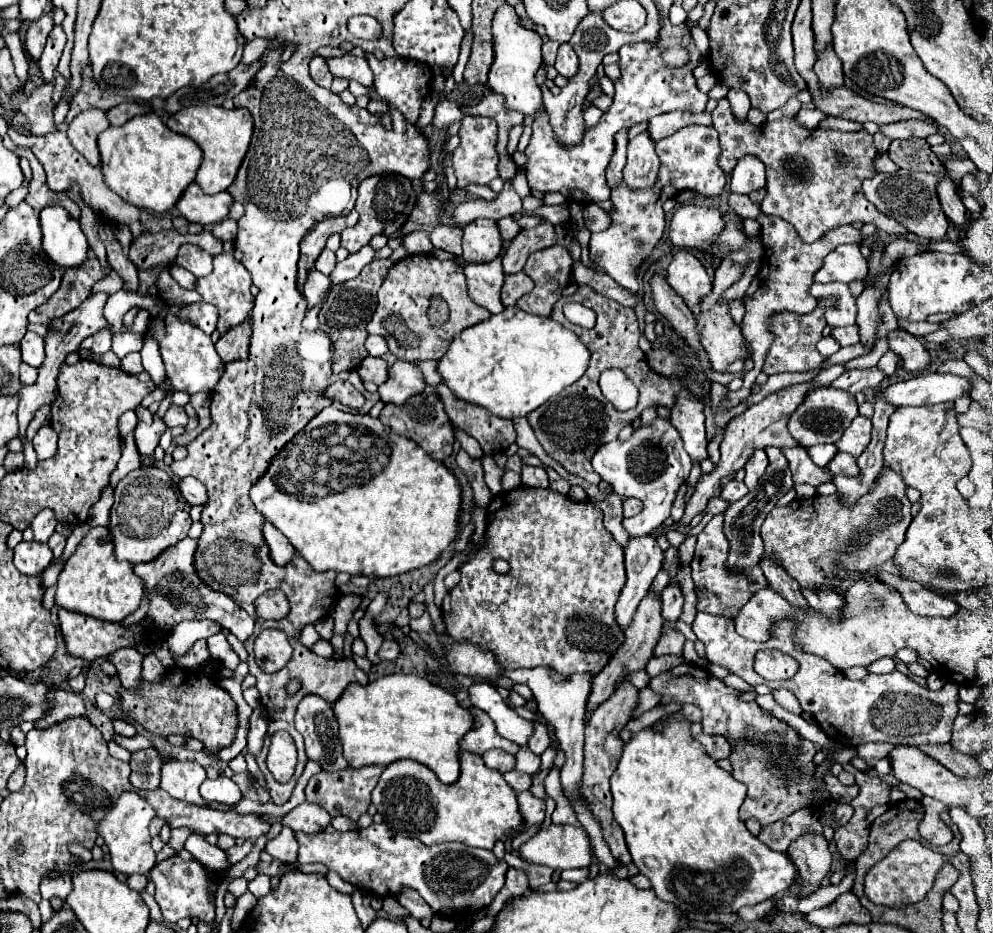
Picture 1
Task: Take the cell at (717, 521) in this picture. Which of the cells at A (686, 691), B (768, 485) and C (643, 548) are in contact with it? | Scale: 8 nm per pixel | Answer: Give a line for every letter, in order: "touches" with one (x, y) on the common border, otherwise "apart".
A: apart
B: touches (727, 542)
C: apart

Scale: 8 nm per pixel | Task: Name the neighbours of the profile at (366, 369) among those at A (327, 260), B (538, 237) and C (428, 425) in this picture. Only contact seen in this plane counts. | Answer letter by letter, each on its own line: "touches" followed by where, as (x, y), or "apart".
A: apart
B: apart
C: apart

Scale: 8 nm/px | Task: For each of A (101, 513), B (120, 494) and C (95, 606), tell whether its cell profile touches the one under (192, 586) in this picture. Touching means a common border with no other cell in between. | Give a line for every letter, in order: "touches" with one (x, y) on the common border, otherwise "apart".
A: apart
B: touches (161, 552)
C: touches (139, 578)

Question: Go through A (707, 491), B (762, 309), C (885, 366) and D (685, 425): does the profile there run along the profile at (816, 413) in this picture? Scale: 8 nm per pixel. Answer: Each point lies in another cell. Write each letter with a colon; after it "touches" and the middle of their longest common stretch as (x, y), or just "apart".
A: touches (791, 413)
B: apart
C: apart
D: apart

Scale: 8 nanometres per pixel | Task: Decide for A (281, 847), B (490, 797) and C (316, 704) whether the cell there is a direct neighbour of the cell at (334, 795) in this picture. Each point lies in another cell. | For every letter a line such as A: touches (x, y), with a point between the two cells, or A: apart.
A: apart
B: touches (375, 785)
C: touches (334, 771)

